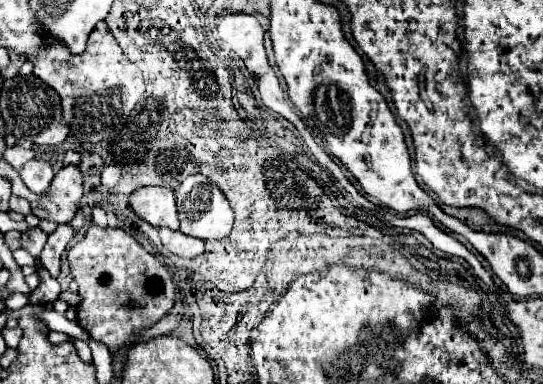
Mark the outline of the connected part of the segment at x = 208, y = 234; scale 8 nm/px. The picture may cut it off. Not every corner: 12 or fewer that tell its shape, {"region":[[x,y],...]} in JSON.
{"region":[[205,175],[177,193],[181,233],[225,239],[229,201]]}

